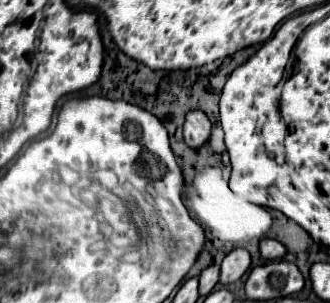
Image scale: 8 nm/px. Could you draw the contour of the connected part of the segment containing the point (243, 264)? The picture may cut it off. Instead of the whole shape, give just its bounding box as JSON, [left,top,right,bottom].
[221,249,251,285]

